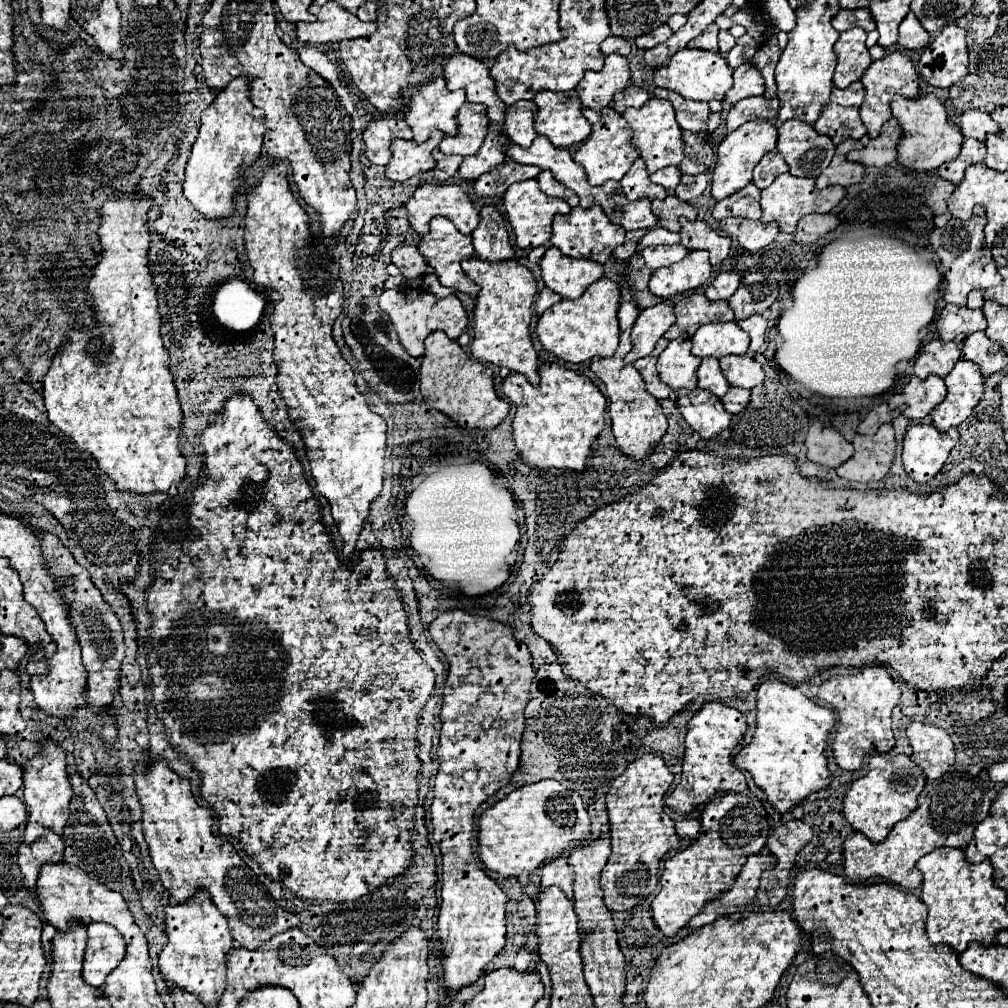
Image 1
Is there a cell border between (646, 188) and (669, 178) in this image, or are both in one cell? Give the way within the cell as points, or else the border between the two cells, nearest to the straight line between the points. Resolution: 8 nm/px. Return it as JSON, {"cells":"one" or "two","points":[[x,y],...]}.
{"cells":"two","points":[[650,173],[651,182],[654,182],[655,184],[659,184],[659,186],[666,188],[670,193]]}

